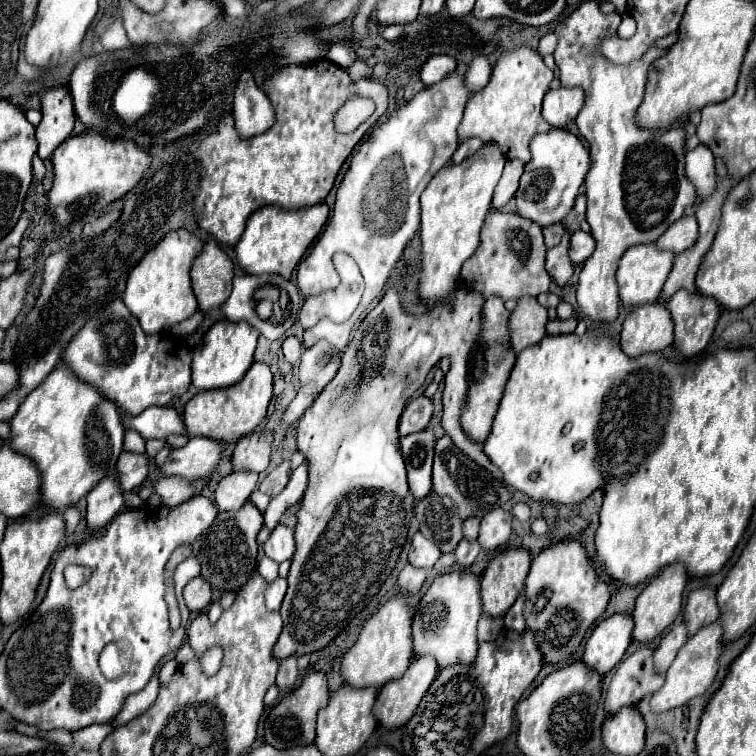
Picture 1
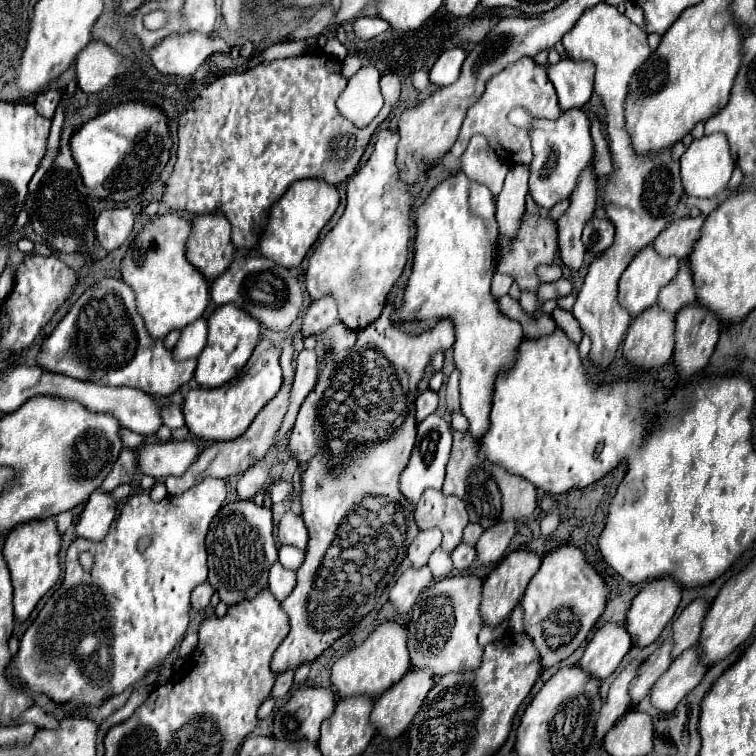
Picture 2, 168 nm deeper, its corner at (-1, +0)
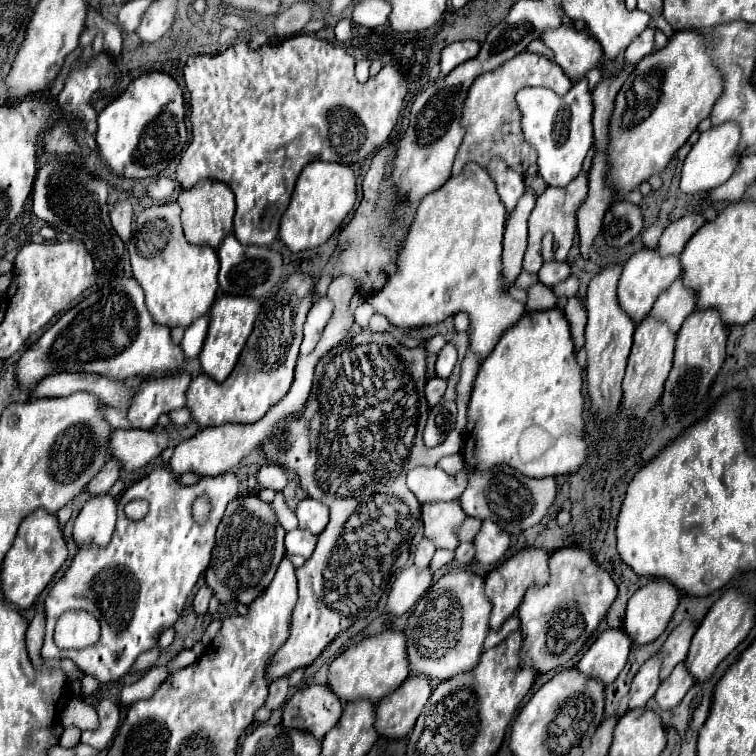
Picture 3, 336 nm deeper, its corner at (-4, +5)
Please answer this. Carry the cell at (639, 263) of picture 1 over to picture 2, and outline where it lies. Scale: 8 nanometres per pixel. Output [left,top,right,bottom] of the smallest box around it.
[620,247,680,317]

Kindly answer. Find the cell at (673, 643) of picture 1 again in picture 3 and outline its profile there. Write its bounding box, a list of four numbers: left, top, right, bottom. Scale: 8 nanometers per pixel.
[629,654,661,708]

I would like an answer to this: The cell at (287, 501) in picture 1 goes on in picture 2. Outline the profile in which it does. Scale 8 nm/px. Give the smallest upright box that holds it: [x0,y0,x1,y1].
[268,481,292,503]

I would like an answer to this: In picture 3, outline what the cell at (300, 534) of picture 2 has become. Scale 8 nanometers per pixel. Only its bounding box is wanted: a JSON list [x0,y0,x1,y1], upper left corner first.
[295,498,329,536]

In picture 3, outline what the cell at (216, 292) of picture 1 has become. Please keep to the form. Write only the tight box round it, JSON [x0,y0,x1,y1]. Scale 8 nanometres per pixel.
[177,182,235,250]

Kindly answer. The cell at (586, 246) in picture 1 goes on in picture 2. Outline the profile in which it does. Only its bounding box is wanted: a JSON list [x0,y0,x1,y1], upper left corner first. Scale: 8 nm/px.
[582,219,614,255]

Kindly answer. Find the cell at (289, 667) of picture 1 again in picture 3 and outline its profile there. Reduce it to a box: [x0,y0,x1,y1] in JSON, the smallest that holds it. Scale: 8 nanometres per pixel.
[265,676,289,710]

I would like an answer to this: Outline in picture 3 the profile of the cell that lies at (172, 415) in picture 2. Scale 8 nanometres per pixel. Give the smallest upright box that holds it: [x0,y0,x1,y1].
[127,372,191,430]

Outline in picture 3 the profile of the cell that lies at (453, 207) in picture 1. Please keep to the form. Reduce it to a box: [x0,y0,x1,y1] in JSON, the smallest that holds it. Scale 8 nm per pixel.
[369,164,525,364]

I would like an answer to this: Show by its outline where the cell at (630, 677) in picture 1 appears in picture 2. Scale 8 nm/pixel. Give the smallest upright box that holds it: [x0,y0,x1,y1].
[592,661,640,745]

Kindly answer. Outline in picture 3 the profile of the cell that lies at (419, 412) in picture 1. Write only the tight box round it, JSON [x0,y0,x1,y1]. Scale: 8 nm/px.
[425,378,447,408]

